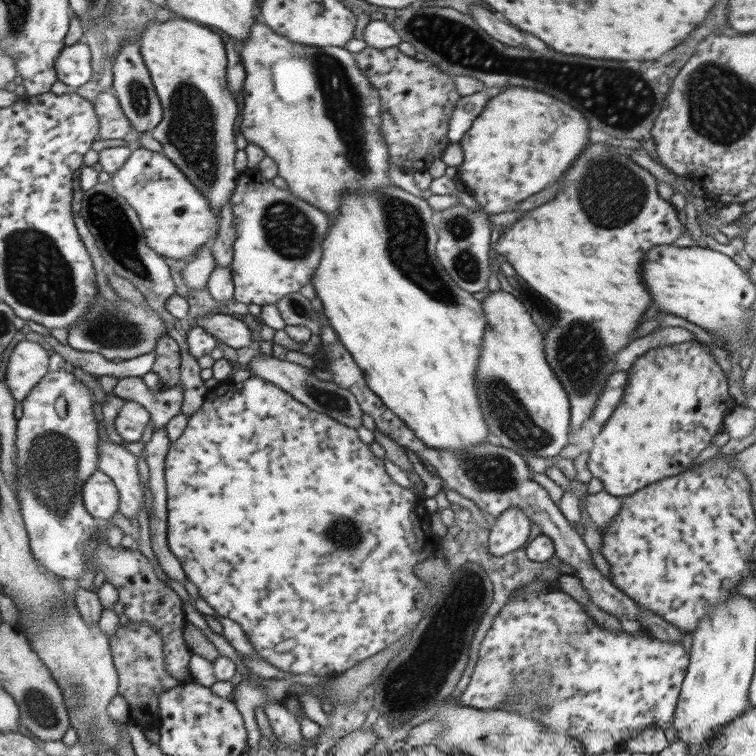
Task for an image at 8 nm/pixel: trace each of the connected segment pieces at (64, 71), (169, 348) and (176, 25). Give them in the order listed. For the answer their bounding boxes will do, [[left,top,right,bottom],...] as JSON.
[[55,39,92,91],[151,335,182,390],[137,17,240,218]]

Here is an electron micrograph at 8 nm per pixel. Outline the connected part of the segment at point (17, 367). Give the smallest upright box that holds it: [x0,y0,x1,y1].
[4,340,49,402]

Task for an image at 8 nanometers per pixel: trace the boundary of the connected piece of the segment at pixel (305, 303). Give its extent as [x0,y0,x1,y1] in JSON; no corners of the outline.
[275,293,331,335]

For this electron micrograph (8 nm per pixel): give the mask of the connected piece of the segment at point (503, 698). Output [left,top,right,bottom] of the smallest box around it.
[458,585,689,755]

